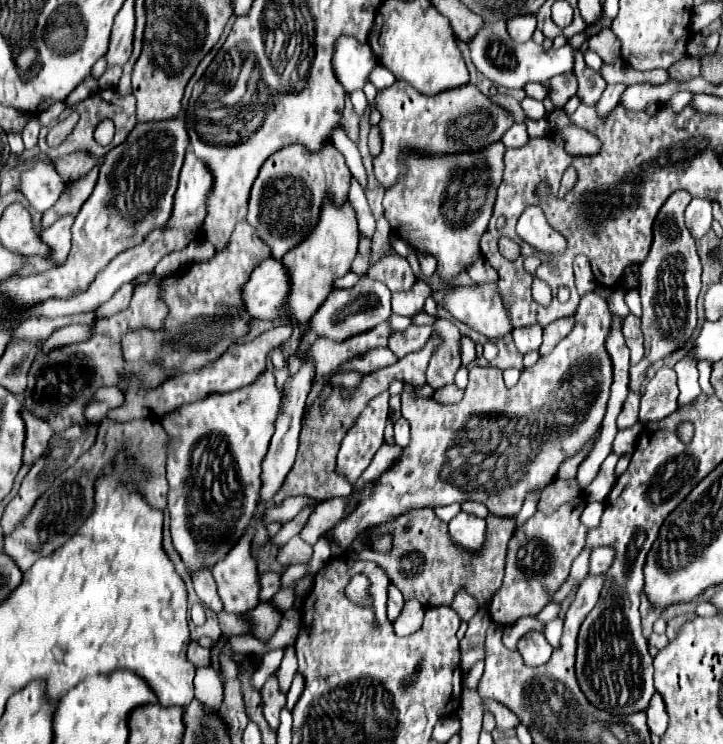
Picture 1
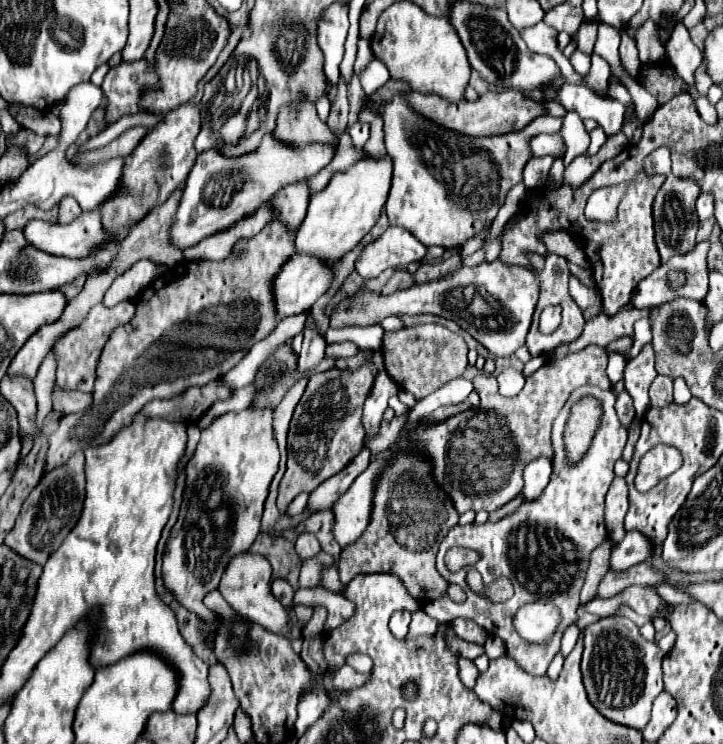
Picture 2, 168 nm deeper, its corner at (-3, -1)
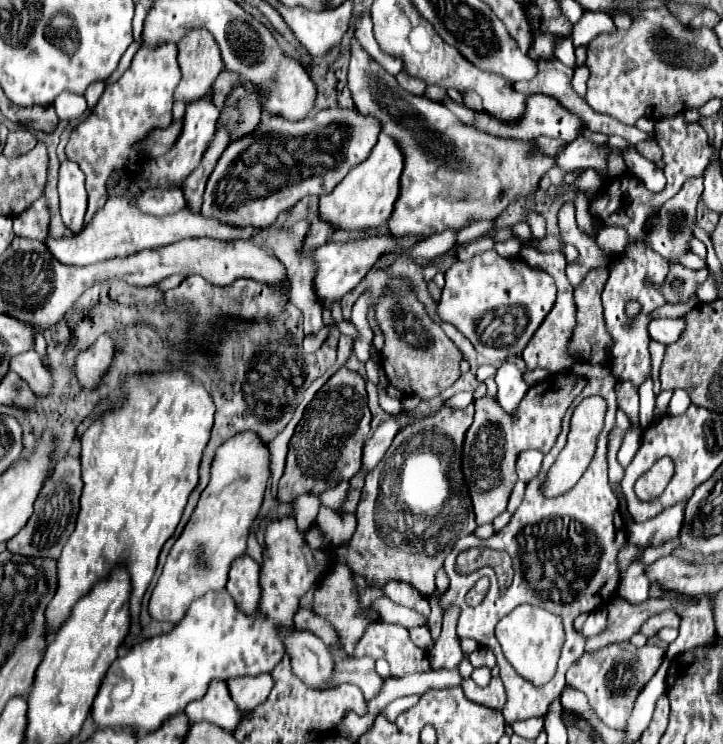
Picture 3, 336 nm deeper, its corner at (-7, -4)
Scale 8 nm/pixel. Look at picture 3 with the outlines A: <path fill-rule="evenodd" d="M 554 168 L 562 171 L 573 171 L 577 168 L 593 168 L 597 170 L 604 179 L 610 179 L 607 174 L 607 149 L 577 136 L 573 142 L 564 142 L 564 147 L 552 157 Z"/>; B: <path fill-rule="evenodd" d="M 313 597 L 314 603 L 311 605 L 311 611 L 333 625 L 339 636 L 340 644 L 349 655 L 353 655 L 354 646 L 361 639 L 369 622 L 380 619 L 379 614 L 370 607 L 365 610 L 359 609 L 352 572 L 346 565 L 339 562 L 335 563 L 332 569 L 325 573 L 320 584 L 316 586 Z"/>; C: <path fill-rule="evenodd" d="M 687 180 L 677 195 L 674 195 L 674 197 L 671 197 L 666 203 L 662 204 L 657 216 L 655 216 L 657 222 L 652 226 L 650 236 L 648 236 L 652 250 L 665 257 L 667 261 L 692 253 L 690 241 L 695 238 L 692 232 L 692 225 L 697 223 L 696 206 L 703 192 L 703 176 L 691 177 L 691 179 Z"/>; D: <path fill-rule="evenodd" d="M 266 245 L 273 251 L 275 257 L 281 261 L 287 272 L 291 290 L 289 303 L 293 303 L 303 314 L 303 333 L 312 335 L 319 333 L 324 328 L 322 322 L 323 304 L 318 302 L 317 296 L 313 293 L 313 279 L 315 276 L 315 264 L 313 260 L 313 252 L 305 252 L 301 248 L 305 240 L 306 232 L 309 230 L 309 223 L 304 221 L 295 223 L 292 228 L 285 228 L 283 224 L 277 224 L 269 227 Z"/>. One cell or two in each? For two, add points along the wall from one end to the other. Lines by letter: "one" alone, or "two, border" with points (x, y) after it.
A: one
B: one
C: one
D: one

